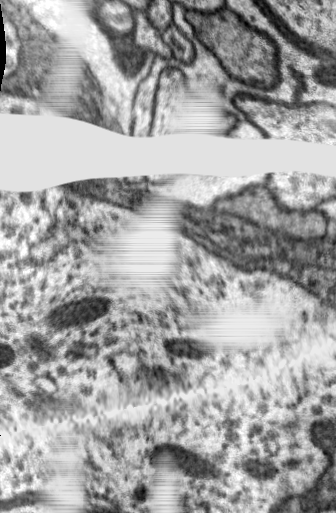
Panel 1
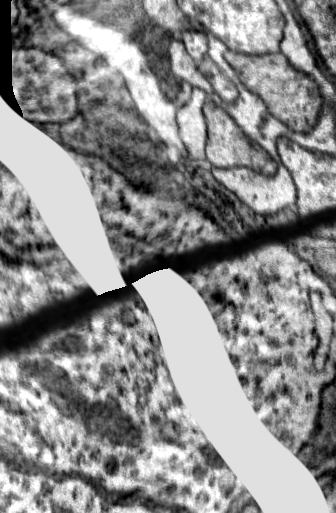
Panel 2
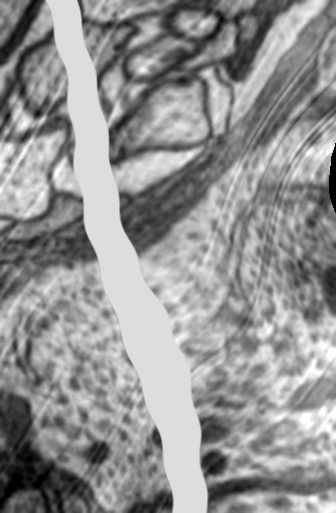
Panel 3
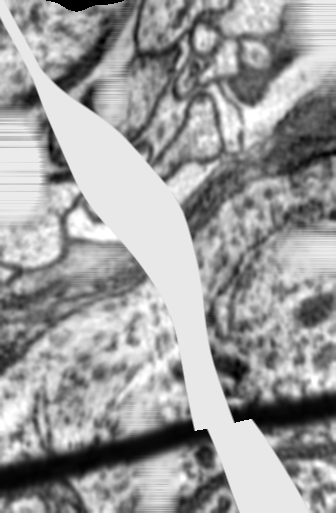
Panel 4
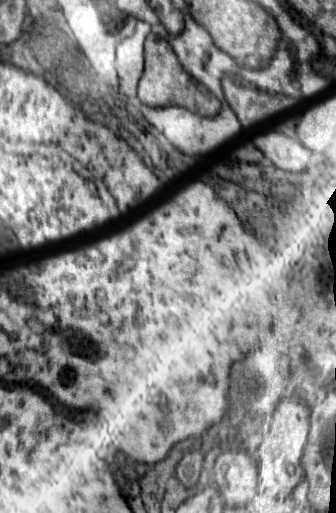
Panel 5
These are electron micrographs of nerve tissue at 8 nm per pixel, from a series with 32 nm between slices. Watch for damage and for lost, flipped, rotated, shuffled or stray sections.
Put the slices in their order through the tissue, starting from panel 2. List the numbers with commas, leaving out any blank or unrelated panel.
2, 5, 3, 4, 1

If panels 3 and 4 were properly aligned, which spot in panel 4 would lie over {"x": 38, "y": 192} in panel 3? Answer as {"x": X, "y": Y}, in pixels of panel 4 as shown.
{"x": 49, "y": 237}

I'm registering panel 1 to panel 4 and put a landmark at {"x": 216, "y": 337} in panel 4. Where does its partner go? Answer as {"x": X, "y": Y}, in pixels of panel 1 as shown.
{"x": 186, "y": 329}

